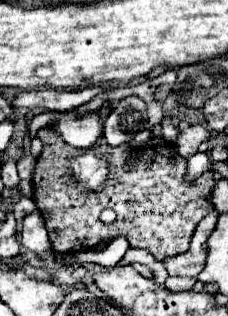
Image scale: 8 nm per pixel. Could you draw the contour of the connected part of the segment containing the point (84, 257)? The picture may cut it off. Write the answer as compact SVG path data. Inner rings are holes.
M120 236L120 238L112 240L112 242L110 242L104 250L100 250L100 252L87 250L73 253L72 257L76 258L78 264L92 263L98 264L98 266L104 266L104 268L112 268L112 266L116 266L116 264L124 258L126 250L128 250L128 242L126 242L126 238Z

